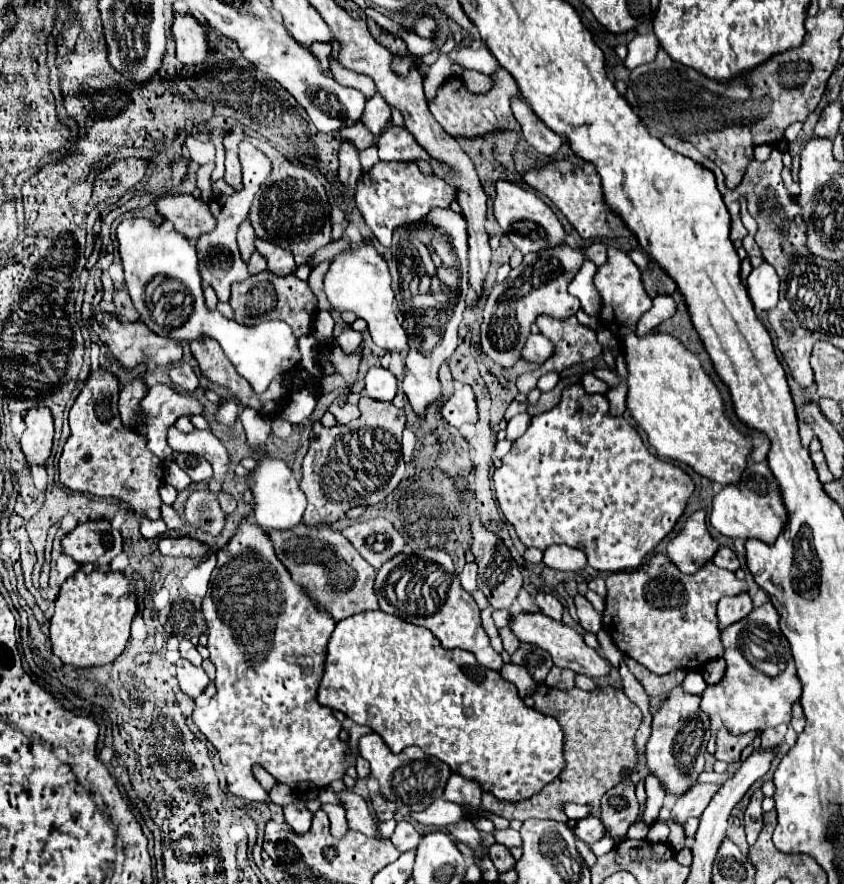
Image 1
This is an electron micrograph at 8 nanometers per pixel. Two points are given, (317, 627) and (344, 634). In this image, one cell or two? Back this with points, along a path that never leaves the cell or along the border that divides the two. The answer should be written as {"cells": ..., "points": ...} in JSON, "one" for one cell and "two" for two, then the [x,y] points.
{"cells":"two","points":[[333,710],[319,703],[318,690],[325,672],[329,639],[338,621]]}

